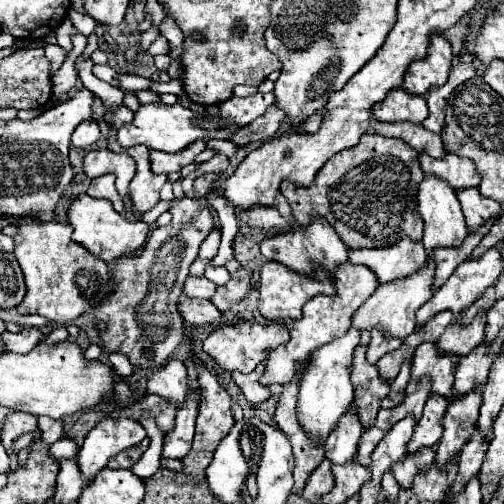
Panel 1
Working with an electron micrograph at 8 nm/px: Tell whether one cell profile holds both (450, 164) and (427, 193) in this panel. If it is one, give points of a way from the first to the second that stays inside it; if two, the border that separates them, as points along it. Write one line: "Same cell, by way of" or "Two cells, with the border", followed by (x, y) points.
Two cells, with the border (425, 173), (436, 175), (438, 178), (443, 178), (446, 182), (448, 182), (448, 184), (453, 189), (455, 189)

